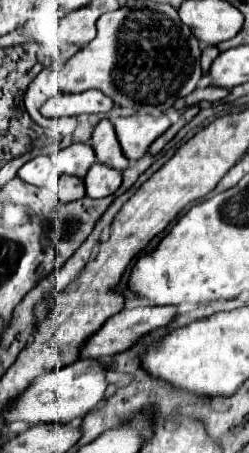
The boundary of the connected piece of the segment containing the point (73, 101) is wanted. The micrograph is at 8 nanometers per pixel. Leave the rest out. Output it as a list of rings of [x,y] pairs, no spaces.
[[[87,90],[81,94],[61,94],[49,98],[41,106],[41,114],[47,118],[61,118],[61,116],[79,116],[79,114],[99,114],[109,112],[113,100],[107,98],[99,90]]]

